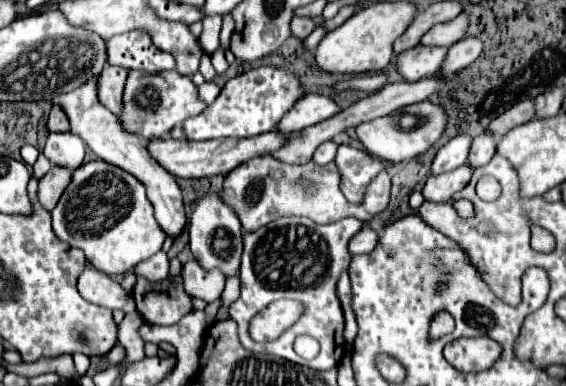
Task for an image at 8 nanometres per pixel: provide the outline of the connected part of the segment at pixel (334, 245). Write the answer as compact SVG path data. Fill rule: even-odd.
M279 217L255 233L245 233L245 249L241 259L241 295L229 309L231 319L239 325L239 339L243 347L257 353L271 353L297 365L307 365L311 369L337 367L345 349L345 321L341 301L337 297L337 281L351 263L349 241L361 229L363 223L351 217L329 225L317 225L307 217ZM277 299L301 301L303 315L275 341L255 343L249 335L249 323L257 313L261 313L269 303ZM299 335L311 335L319 341L321 351L313 361L305 361L293 351L293 341Z

